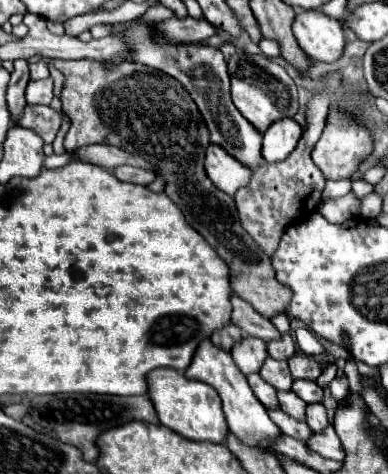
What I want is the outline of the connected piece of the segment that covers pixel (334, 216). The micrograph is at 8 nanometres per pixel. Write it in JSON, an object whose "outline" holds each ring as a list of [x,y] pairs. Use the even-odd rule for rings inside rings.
{"outline":[[[347,193],[345,197],[337,199],[327,199],[319,205],[319,213],[323,213],[323,217],[327,217],[331,223],[343,223],[347,219],[359,217],[359,209],[361,201],[355,197],[355,193]]]}

